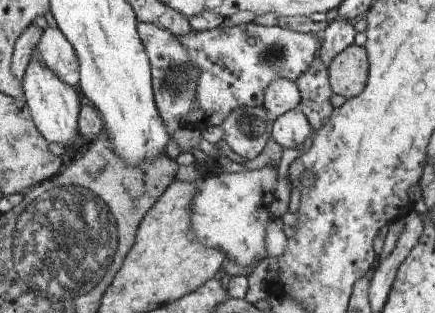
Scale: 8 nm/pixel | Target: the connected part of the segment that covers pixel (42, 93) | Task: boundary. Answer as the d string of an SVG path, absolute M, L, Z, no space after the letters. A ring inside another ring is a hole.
M31 55L26 72L22 79L24 91L23 100L33 116L34 124L47 141L63 145L66 150L81 152L84 143L79 135L79 115L81 114L81 101L77 91L65 81L55 75L45 63Z

